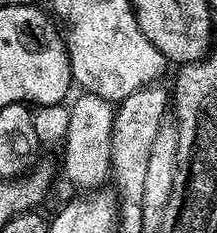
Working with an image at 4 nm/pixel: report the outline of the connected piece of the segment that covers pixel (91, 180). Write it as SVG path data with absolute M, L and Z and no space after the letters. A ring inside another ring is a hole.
M86 92L69 106L69 128L67 137L61 143L63 149L63 174L76 186L76 191L90 192L102 187L103 182L112 177L111 172L111 137L115 106L96 94Z

